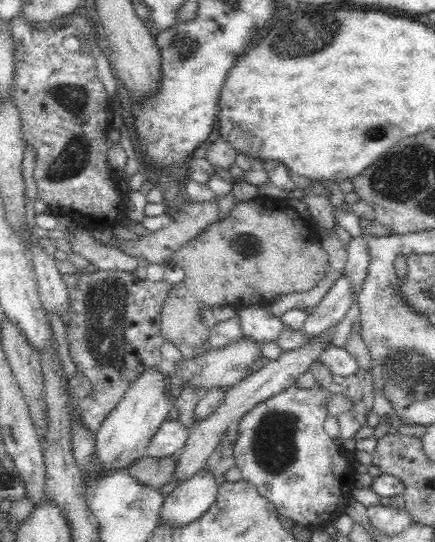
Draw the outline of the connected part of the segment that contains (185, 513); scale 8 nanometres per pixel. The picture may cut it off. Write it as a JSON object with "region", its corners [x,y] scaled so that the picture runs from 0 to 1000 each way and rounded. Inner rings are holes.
{"region":[[[467,860],[434,884],[421,884],[379,919],[366,959],[382,969],[430,969],[462,954],[494,924],[501,902],[497,882]]]}

